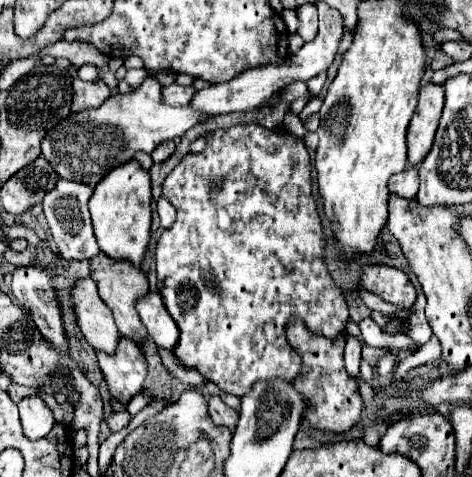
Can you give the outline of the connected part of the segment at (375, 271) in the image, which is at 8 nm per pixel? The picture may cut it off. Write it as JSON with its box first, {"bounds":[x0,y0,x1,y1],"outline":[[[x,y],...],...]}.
{"bounds":[363,266,415,308],"outline":[[[367,266],[363,270],[363,288],[381,296],[385,302],[410,308],[415,304],[415,288],[407,274],[391,266]]]}

